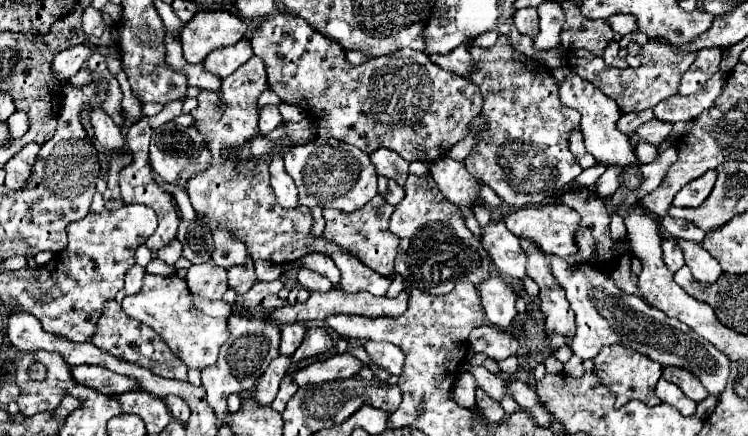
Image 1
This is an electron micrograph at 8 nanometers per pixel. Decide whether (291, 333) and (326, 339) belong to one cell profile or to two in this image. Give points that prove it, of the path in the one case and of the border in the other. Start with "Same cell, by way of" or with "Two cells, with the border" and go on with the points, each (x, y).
Two cells, with the border (291, 357), (292, 354), (294, 354), (294, 352), (298, 349), (298, 346), (301, 346), (302, 340), (305, 338), (308, 328)

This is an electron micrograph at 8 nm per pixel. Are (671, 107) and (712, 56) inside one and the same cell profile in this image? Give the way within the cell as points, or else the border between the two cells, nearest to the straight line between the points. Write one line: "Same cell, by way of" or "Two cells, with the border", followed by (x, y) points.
Two cells, with the border (678, 93), (679, 95), (684, 96), (697, 94), (704, 87), (704, 84), (706, 84), (706, 82), (714, 74), (716, 74), (716, 72), (719, 71)

